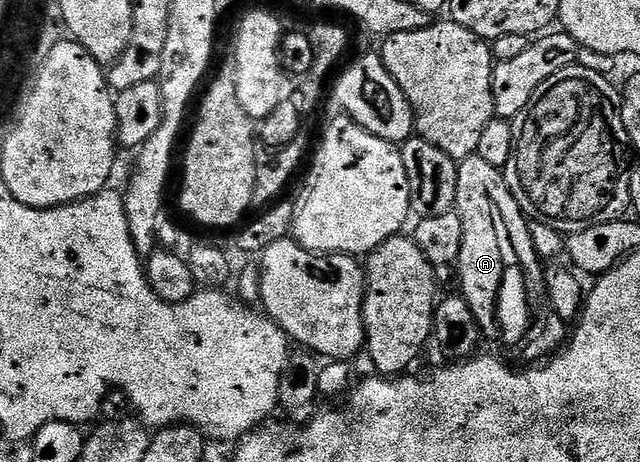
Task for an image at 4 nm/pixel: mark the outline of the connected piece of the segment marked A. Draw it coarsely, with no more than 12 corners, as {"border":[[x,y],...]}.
{"border":[[458,162],[460,293],[497,331],[530,222],[503,171]]}

